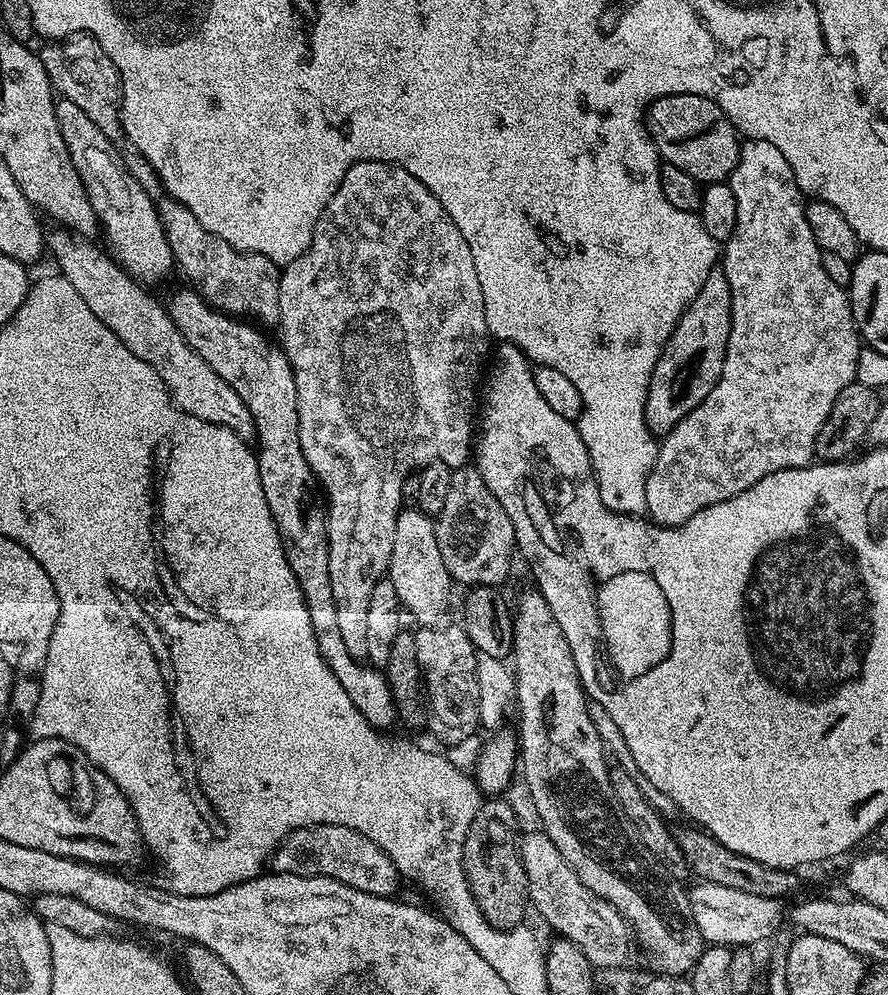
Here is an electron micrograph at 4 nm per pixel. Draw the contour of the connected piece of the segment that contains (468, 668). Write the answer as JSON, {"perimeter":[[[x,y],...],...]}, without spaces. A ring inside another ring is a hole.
{"perimeter":[[[459,623],[450,624],[435,628],[420,626],[414,632],[422,688],[426,693],[426,724],[444,746],[477,735],[481,727],[476,647]]]}

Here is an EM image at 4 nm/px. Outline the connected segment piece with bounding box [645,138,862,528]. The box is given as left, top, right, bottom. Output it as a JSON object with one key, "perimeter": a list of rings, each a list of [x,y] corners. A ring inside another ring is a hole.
{"perimeter":[[[748,138],[741,143],[738,166],[734,166],[726,183],[730,190],[734,190],[734,202],[738,206],[738,222],[734,226],[734,234],[730,234],[730,238],[722,244],[722,267],[726,274],[726,282],[730,284],[732,299],[730,338],[726,346],[726,358],[722,362],[720,381],[714,386],[714,390],[710,390],[710,394],[706,394],[706,398],[697,408],[690,410],[690,414],[686,414],[686,418],[682,418],[682,422],[675,424],[659,441],[656,461],[645,478],[646,516],[651,523],[661,528],[676,528],[685,524],[687,520],[694,518],[694,514],[698,514],[698,510],[706,510],[706,506],[714,506],[714,502],[726,502],[726,498],[734,498],[734,494],[742,494],[742,490],[750,490],[750,486],[754,486],[754,482],[762,482],[766,474],[791,468],[807,468],[813,463],[816,454],[818,430],[822,430],[834,402],[838,402],[838,394],[842,394],[846,386],[857,383],[856,367],[862,351],[862,341],[860,330],[852,317],[852,303],[848,301],[847,291],[833,282],[830,274],[826,274],[826,266],[822,266],[821,250],[818,242],[814,242],[814,230],[810,230],[810,222],[806,222],[806,197],[794,178],[790,162],[782,158],[782,150],[778,150],[778,146],[770,146],[770,142]]]}

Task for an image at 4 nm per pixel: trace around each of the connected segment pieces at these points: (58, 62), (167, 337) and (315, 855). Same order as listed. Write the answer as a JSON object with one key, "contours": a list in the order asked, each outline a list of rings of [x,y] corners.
{"contours":[[[[87,34],[65,36],[62,40],[53,40],[45,45],[44,49],[39,49],[38,55],[53,89],[63,99],[74,102],[74,106],[79,106],[85,112],[86,118],[90,118],[90,122],[94,122],[94,126],[98,126],[98,130],[102,130],[102,134],[106,134],[108,140],[119,141],[119,136],[120,139],[122,136],[120,105],[124,99],[124,83],[120,81],[120,71],[114,66],[112,57],[106,54],[106,50],[93,36]]],[[[59,226],[53,227],[53,229],[52,233],[50,231],[47,233],[46,248],[49,253],[52,251],[52,256],[56,259],[57,266],[60,267],[57,268],[59,275],[64,276],[66,282],[70,282],[70,286],[74,286],[74,290],[78,290],[82,302],[86,302],[86,306],[90,306],[90,310],[94,310],[94,314],[98,314],[101,322],[111,332],[116,333],[119,340],[136,355],[136,359],[146,366],[150,366],[156,377],[162,378],[166,390],[172,396],[172,403],[194,418],[202,418],[211,424],[226,426],[226,430],[234,430],[234,434],[238,434],[238,438],[251,441],[256,435],[252,411],[248,409],[246,402],[242,402],[242,398],[236,393],[234,386],[230,386],[230,382],[226,382],[218,374],[214,374],[211,366],[188,345],[186,338],[182,338],[182,334],[176,329],[170,318],[167,307],[161,301],[159,304],[154,297],[148,296],[149,289],[141,281],[128,275],[107,251],[104,253],[92,244],[94,242],[91,239],[77,236],[75,232],[69,232],[68,229]]],[[[315,824],[294,830],[273,851],[270,868],[273,872],[334,878],[346,886],[354,886],[354,890],[389,898],[395,897],[402,885],[400,871],[394,862],[390,862],[388,855],[366,838],[366,834],[358,834],[358,830],[350,826]]]]}

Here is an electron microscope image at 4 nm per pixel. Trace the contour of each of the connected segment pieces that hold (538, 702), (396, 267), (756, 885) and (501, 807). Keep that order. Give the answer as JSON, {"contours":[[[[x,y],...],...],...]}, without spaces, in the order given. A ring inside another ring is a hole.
{"contours":[[[[529,590],[529,592],[524,592],[520,597],[517,598],[516,604],[514,600],[514,611],[512,614],[512,633],[514,634],[514,642],[512,643],[512,655],[510,657],[511,667],[514,669],[515,675],[515,695],[514,695],[514,708],[520,711],[520,732],[518,731],[518,764],[522,769],[522,776],[524,772],[524,780],[528,783],[528,792],[532,795],[532,804],[536,807],[536,816],[540,819],[539,827],[546,833],[546,835],[550,838],[550,842],[554,842],[554,846],[558,846],[558,850],[562,854],[562,858],[566,858],[566,862],[571,866],[574,870],[574,874],[578,874],[578,878],[582,878],[582,882],[589,888],[590,890],[594,890],[594,894],[598,894],[598,898],[602,898],[606,902],[610,902],[610,906],[614,906],[617,908],[619,912],[624,915],[625,920],[628,921],[629,928],[632,929],[632,935],[634,937],[635,943],[638,945],[639,951],[640,948],[642,951],[648,955],[648,964],[653,968],[656,972],[665,972],[668,976],[680,976],[683,974],[691,973],[692,967],[698,962],[698,958],[702,958],[702,954],[704,953],[704,949],[706,947],[704,943],[704,939],[702,938],[702,934],[698,930],[698,926],[692,920],[691,916],[688,915],[688,897],[686,895],[685,889],[676,888],[672,892],[672,888],[668,885],[668,876],[664,873],[665,865],[661,863],[659,864],[657,857],[653,855],[653,853],[649,852],[647,848],[644,848],[640,845],[640,839],[636,836],[636,831],[628,825],[628,819],[625,818],[623,814],[620,813],[620,808],[616,804],[616,795],[614,794],[614,790],[610,786],[610,774],[608,773],[610,764],[609,761],[604,761],[606,759],[606,751],[604,748],[603,742],[599,738],[598,731],[594,728],[594,723],[591,722],[590,714],[588,713],[588,703],[589,699],[585,693],[584,687],[582,686],[582,682],[580,681],[580,675],[578,674],[578,666],[574,666],[574,654],[570,654],[570,642],[566,642],[566,634],[562,634],[562,626],[558,626],[558,622],[554,622],[554,614],[550,614],[550,606],[546,606],[546,598],[542,598],[542,594],[535,590]]],[[[363,160],[346,170],[346,178],[342,178],[334,198],[326,202],[326,210],[322,210],[322,218],[318,218],[307,250],[294,258],[294,262],[283,265],[278,302],[278,340],[292,367],[296,387],[298,442],[302,446],[309,473],[320,483],[320,488],[328,499],[326,575],[330,590],[334,594],[334,614],[338,617],[338,631],[342,634],[346,650],[350,650],[355,660],[363,661],[368,654],[366,633],[370,594],[374,594],[374,586],[378,586],[378,582],[388,575],[390,554],[394,550],[396,516],[406,500],[403,496],[404,481],[408,475],[425,468],[433,460],[441,460],[447,468],[453,470],[463,468],[469,463],[470,453],[474,448],[474,413],[478,408],[478,389],[482,384],[482,369],[485,367],[484,355],[487,352],[489,355],[490,352],[486,298],[482,294],[478,270],[474,270],[474,254],[470,242],[462,238],[462,230],[454,226],[454,218],[446,214],[442,202],[438,202],[438,198],[434,198],[434,194],[430,194],[430,190],[426,190],[426,186],[422,186],[422,182],[418,182],[418,178],[414,178],[414,174],[410,174],[405,168],[377,160]]],[[[687,826],[676,828],[674,835],[676,845],[684,859],[683,867],[689,868],[700,882],[714,882],[718,886],[730,886],[733,890],[742,890],[746,894],[774,897],[776,899],[788,898],[788,895],[799,886],[800,880],[791,868],[771,868],[765,864],[754,862],[742,854],[730,851],[722,842],[718,842],[703,828]]],[[[488,798],[481,803],[466,834],[462,862],[470,894],[474,894],[474,902],[478,902],[478,910],[482,910],[486,922],[503,932],[521,927],[525,923],[524,911],[530,908],[528,883],[520,861],[516,812],[504,798]]]]}

